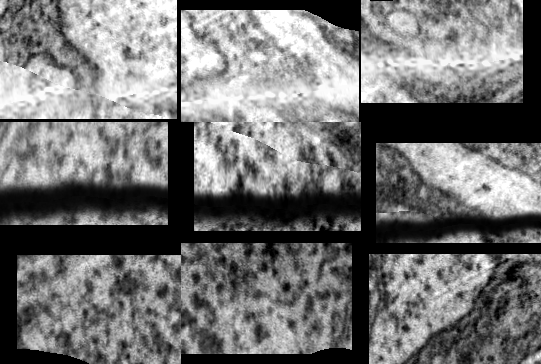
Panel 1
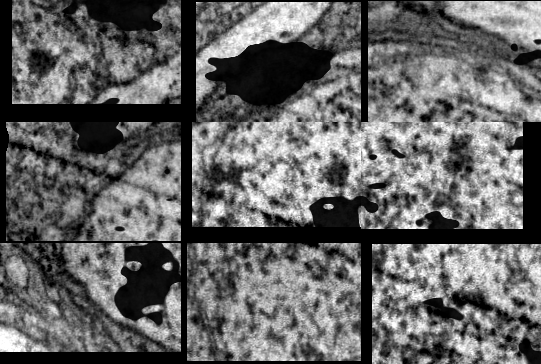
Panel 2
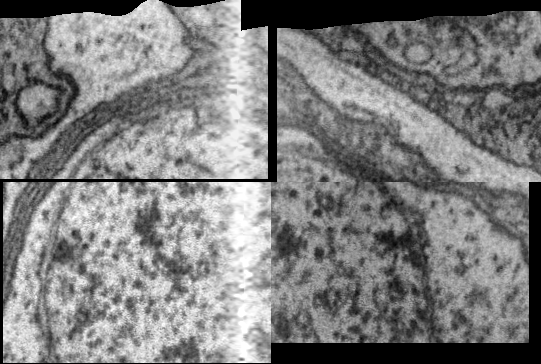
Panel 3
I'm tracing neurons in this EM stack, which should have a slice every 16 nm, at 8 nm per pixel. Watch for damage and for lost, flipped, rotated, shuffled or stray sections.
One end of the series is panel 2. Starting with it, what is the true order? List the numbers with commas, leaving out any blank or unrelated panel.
2, 3, 1

